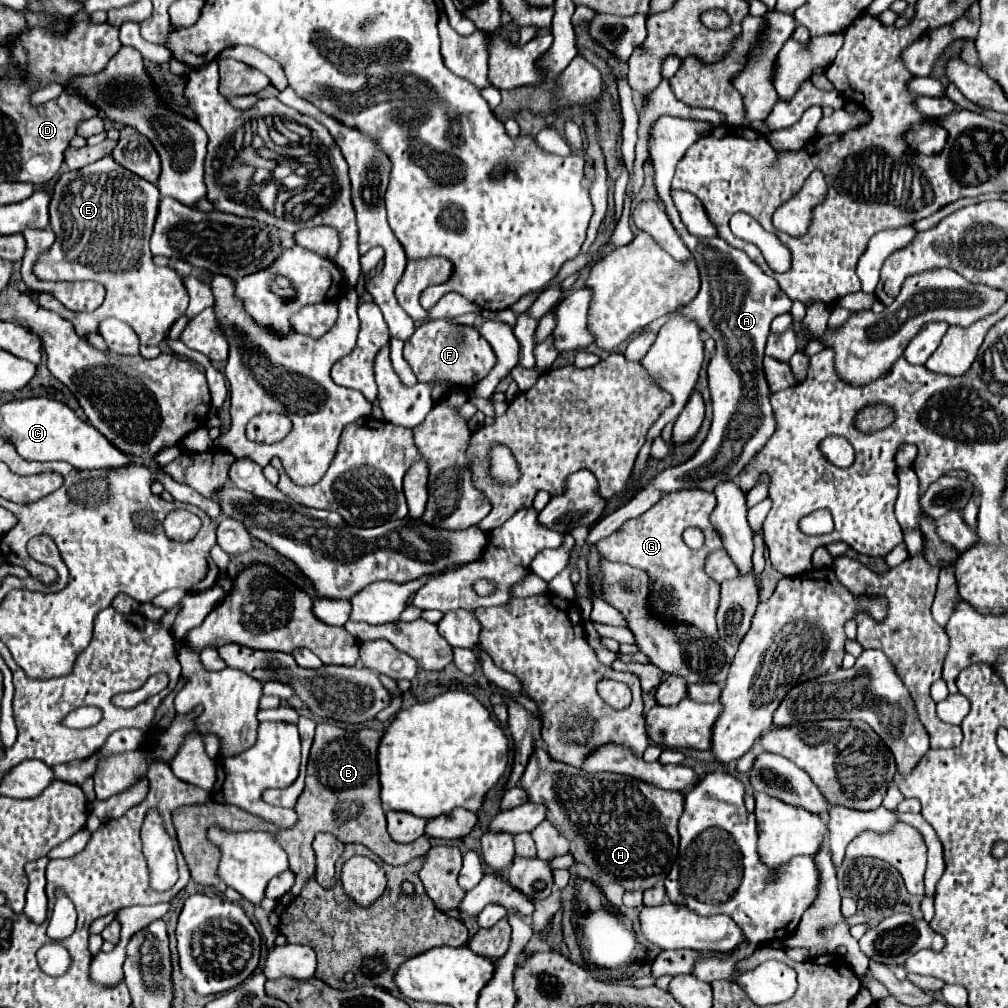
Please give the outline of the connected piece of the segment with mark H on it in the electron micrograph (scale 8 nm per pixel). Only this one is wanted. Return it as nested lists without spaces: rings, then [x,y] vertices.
[[[539,747],[535,749],[535,753],[527,763],[527,769],[521,777],[521,787],[529,791],[529,801],[543,803],[547,807],[547,819],[569,839],[571,853],[577,859],[577,863],[587,865],[599,877],[599,885],[615,881],[625,891],[651,889],[667,877],[669,867],[677,859],[679,851],[677,823],[685,803],[685,797],[679,791],[665,791],[653,787],[651,783],[633,779],[629,775],[587,773],[579,767],[571,767],[567,763],[551,759],[547,749]]]

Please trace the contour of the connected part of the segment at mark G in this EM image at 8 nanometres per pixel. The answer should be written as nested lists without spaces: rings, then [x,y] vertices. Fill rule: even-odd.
[[[683,489],[683,491],[675,491],[665,495],[655,507],[651,507],[649,511],[645,511],[641,517],[631,519],[627,523],[623,523],[619,527],[619,531],[615,531],[613,535],[601,539],[597,543],[599,553],[607,559],[607,561],[621,561],[639,569],[645,569],[651,575],[651,607],[655,613],[663,613],[671,615],[679,621],[685,623],[693,623],[697,625],[705,635],[715,635],[717,633],[717,623],[715,623],[715,613],[717,613],[717,603],[719,603],[719,583],[715,583],[713,579],[709,579],[709,575],[705,573],[705,557],[707,553],[711,553],[713,549],[721,549],[721,537],[717,537],[717,531],[713,529],[713,525],[709,523],[709,515],[715,507],[715,495],[711,491],[701,491],[701,489]],[[687,527],[701,527],[705,531],[705,545],[701,549],[689,549],[683,541],[683,531]]]

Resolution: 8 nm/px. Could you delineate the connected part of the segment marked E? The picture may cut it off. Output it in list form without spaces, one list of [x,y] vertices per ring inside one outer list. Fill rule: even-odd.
[[[103,157],[79,171],[67,171],[59,177],[53,189],[53,197],[49,203],[51,215],[51,229],[55,231],[57,239],[49,253],[39,257],[35,265],[35,275],[49,281],[95,281],[105,287],[105,301],[91,313],[75,313],[67,311],[51,293],[39,293],[39,305],[49,309],[63,319],[71,321],[79,335],[89,331],[97,331],[99,323],[107,317],[115,317],[119,321],[129,323],[135,333],[139,335],[143,345],[159,345],[169,327],[177,317],[181,317],[187,309],[189,295],[183,287],[179,273],[171,267],[157,267],[149,257],[149,237],[153,233],[153,223],[157,217],[157,203],[159,203],[159,189],[149,181],[133,175],[125,167],[117,165],[113,157]]]

